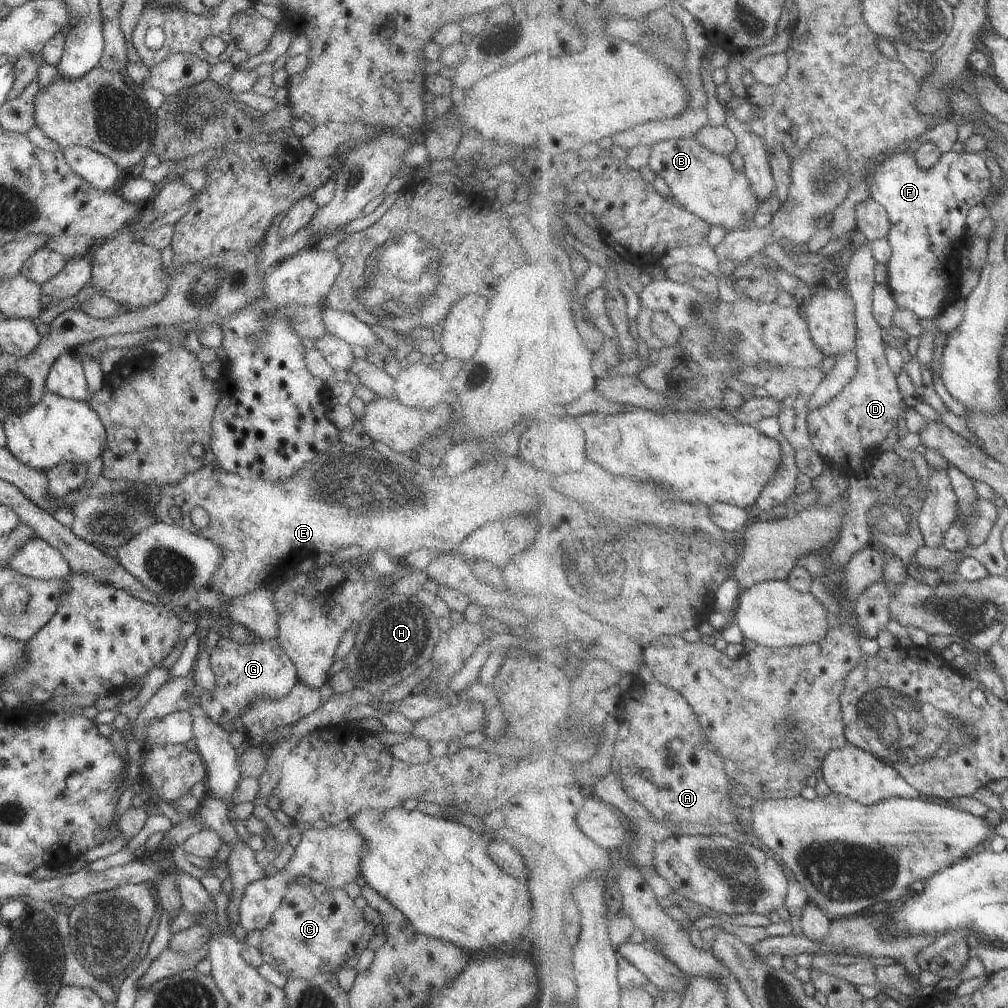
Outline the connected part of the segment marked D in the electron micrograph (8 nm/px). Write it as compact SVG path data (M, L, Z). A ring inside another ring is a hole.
M872 243L856 245L844 274L848 276L848 288L857 304L859 320L859 375L829 405L815 408L808 416L808 430L814 447L820 455L836 465L850 460L861 469L870 463L870 456L879 450L902 418L904 401L909 402L899 385L898 374L890 368L886 358L885 331L875 317L876 266L878 261ZM866 452L867 455L866 455ZM854 460L855 463L852 463Z

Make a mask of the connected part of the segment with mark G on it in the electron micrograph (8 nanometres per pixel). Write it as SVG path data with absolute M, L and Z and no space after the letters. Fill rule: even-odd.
M220 637L215 647L210 648L210 666L216 675L216 688L206 691L198 704L199 708L211 718L213 723L218 723L222 718L230 719L241 715L248 705L257 703L261 698L277 699L288 694L297 683L297 668L293 660L288 656L287 651L278 639L256 638L252 642L241 643L237 640Z

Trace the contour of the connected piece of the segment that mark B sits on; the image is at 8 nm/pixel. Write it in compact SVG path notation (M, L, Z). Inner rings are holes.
M696 137L662 141L652 146L650 164L655 174L666 181L676 202L682 203L710 224L723 226L727 233L742 231L744 228L753 229L757 226L756 216L761 212L764 213L768 208L767 203L756 194L745 169L736 170L729 156L715 153Z

